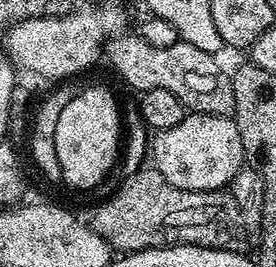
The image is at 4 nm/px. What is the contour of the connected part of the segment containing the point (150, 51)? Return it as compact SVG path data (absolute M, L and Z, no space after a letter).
M139 34L121 36L112 41L107 52L109 64L134 88L137 94L162 88L175 98L179 98L181 105L189 112L202 112L216 116L229 116L235 106L235 97L232 93L231 76L221 69L220 59L216 55L199 50L187 41L178 39L175 46L151 46Z

